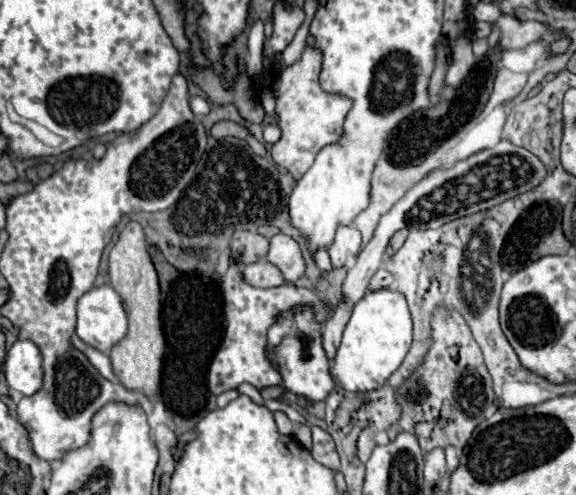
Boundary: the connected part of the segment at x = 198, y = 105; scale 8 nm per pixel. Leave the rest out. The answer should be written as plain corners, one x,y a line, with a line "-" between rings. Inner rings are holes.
192,96
192,98
190,98
190,108
192,108
192,112
194,112
196,116
206,116
206,114
210,112
210,104
208,104
208,100
204,100
202,96

